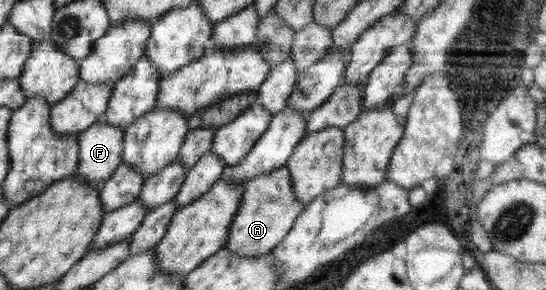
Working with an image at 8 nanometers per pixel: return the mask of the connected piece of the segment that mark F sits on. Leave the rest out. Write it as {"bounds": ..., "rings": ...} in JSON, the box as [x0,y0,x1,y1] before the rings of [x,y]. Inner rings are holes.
{"bounds":[74,120,124,185],"rings":[[[101,120],[81,131],[77,138],[79,162],[74,174],[90,185],[101,184],[110,179],[121,164],[124,127]]]}

